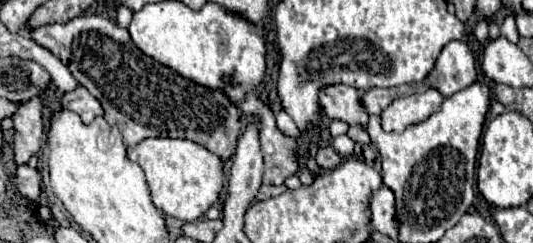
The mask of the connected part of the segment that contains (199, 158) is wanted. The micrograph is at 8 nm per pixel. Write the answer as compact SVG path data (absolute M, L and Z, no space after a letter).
M143 139L137 147L129 149L129 157L145 171L155 207L181 221L197 221L203 217L219 199L225 183L221 157L189 139Z

